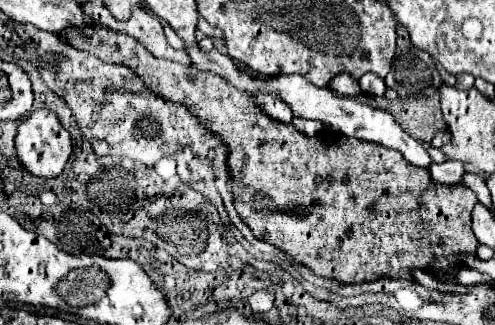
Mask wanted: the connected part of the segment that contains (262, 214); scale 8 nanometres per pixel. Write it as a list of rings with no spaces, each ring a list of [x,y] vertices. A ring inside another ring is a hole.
[[[96,27],[96,29],[86,29],[86,31],[76,31],[76,29],[70,29],[66,31],[66,39],[70,45],[74,45],[78,51],[86,51],[86,53],[92,53],[96,55],[100,61],[104,63],[112,63],[112,65],[126,65],[128,69],[132,69],[140,81],[146,85],[148,91],[152,91],[154,95],[160,95],[164,99],[170,99],[172,103],[180,103],[186,107],[188,113],[196,115],[200,125],[204,129],[208,129],[212,135],[216,135],[224,145],[226,145],[226,151],[228,151],[228,169],[230,169],[230,179],[232,179],[232,195],[234,195],[234,207],[238,211],[238,215],[242,217],[242,221],[250,227],[252,235],[260,241],[266,241],[270,245],[276,245],[278,249],[282,249],[294,263],[300,263],[302,267],[308,267],[316,277],[322,277],[322,279],[336,279],[338,283],[370,283],[370,281],[376,281],[376,279],[408,279],[412,281],[412,271],[420,269],[420,271],[438,271],[442,275],[450,273],[452,269],[462,269],[466,267],[466,263],[460,259],[462,253],[470,253],[476,257],[476,247],[478,247],[478,241],[472,233],[472,219],[470,219],[470,213],[474,209],[474,205],[478,203],[476,195],[470,191],[470,187],[464,187],[464,185],[442,185],[438,181],[434,181],[430,177],[430,173],[424,169],[424,167],[412,167],[412,163],[408,163],[398,151],[394,149],[386,149],[386,147],[380,147],[378,143],[368,143],[368,141],[360,141],[360,139],[352,139],[352,137],[346,137],[346,135],[338,135],[338,133],[318,133],[314,137],[308,137],[308,135],[302,135],[298,133],[290,123],[282,123],[282,121],[276,121],[276,119],[270,119],[266,117],[260,109],[254,109],[254,99],[252,97],[246,97],[242,93],[238,93],[234,87],[230,87],[228,83],[224,83],[222,77],[218,75],[212,75],[212,73],[202,73],[202,71],[196,71],[196,67],[186,67],[186,65],[178,65],[178,63],[172,63],[172,61],[166,61],[166,59],[156,59],[152,57],[140,43],[136,43],[132,37],[128,35],[122,35],[122,33],[114,33],[106,27]]]

